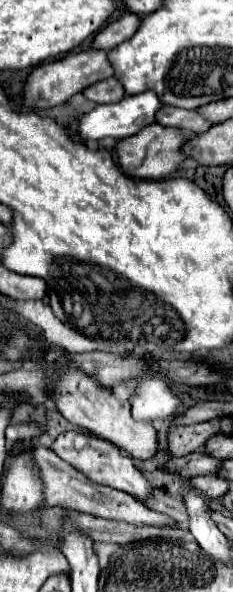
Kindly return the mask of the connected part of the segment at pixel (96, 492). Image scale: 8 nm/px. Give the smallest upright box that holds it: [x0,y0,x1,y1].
[32,445,180,527]

